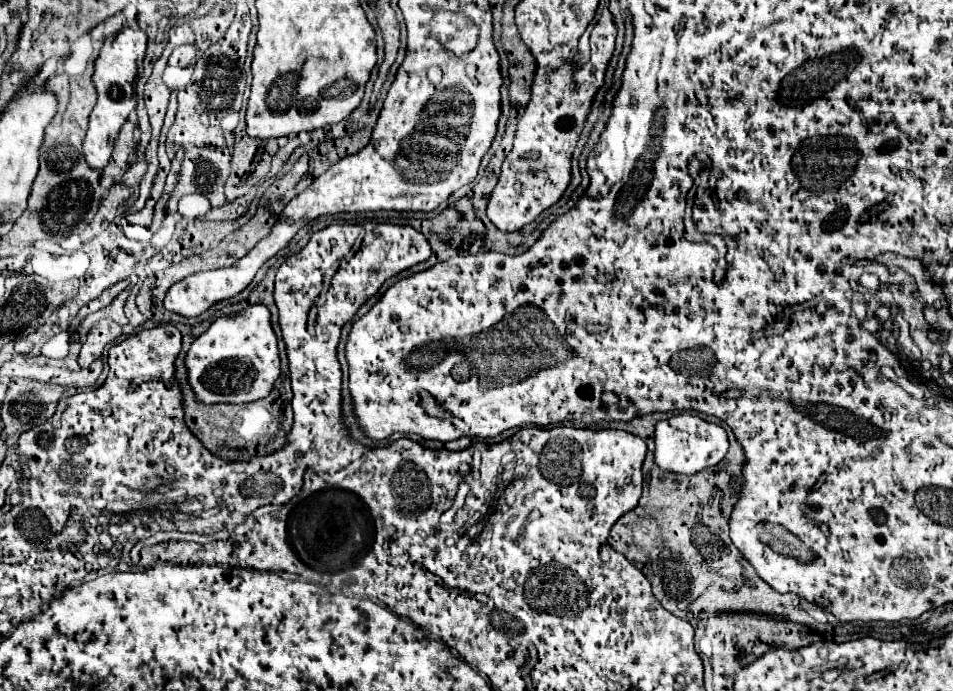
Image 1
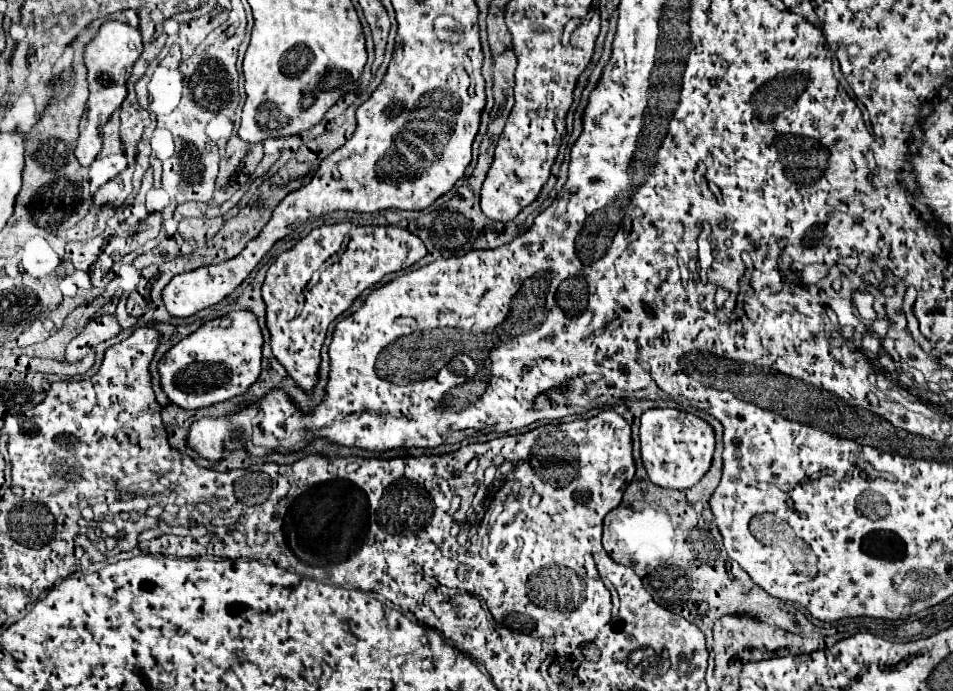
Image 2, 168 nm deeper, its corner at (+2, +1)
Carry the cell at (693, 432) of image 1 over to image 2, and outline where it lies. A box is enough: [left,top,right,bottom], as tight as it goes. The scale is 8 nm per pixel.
[639,408,715,490]

